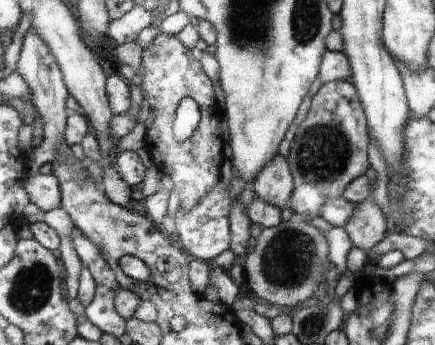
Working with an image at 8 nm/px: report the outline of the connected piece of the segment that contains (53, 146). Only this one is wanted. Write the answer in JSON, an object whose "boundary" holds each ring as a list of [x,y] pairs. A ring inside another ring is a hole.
{"boundary":[[[29,29],[24,36],[20,58],[16,65],[16,71],[23,76],[29,90],[31,90],[32,104],[37,110],[37,116],[41,117],[43,123],[43,140],[39,146],[28,149],[33,162],[32,170],[37,172],[42,164],[51,164],[57,160],[59,146],[66,144],[64,130],[68,111],[65,102],[69,97],[59,66],[47,48],[47,44],[41,40],[35,30]]]}

